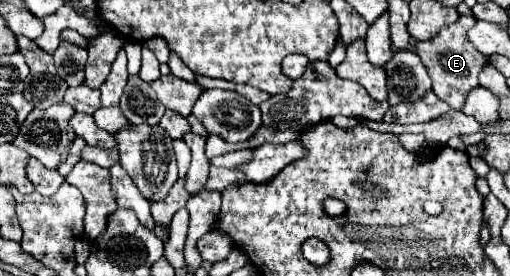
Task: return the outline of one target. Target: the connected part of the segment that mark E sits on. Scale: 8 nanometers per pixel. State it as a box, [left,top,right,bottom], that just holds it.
[417,16,487,110]

